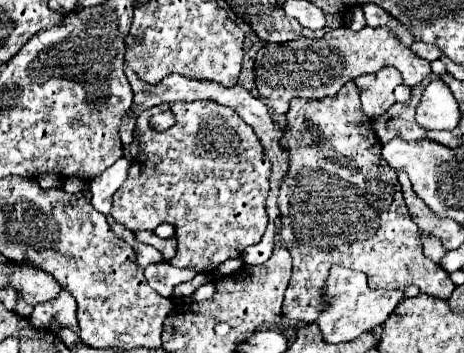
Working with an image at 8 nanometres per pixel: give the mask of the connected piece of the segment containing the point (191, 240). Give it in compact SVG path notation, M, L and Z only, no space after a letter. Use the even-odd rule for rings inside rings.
M178 101L174 105L158 105L146 109L136 119L136 135L140 141L138 157L132 159L128 177L114 195L112 217L128 227L130 231L154 231L162 223L170 223L176 231L176 257L170 259L170 265L180 269L194 269L196 273L212 273L228 259L240 257L248 245L254 245L262 239L268 213L266 197L270 191L268 179L272 165L264 155L262 143L258 141L254 129L242 117L224 105L214 101ZM170 109L176 117L176 125L164 133L150 129L148 121L154 113Z

